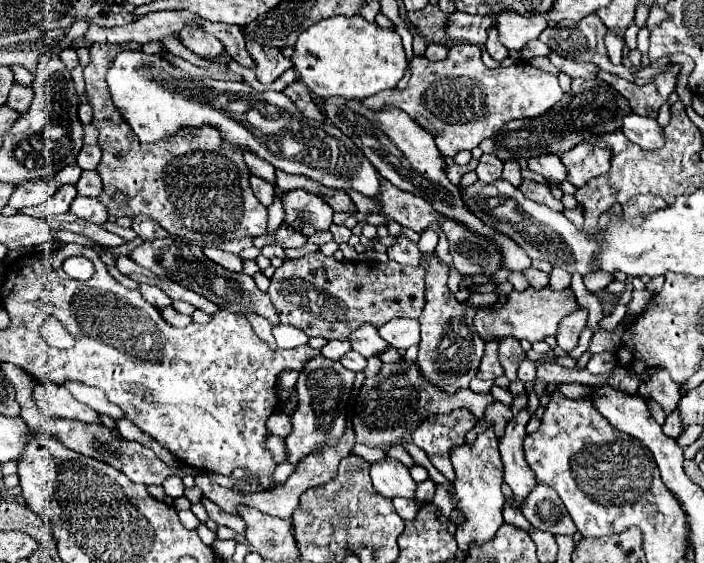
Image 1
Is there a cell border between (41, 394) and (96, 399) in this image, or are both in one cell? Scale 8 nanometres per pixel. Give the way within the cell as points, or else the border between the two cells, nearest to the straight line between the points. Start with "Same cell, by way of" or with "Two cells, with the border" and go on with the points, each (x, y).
Two cells, with the border (65, 384), (65, 387), (67, 387), (77, 401), (84, 403), (84, 405), (89, 405), (92, 409), (98, 411), (100, 415)

